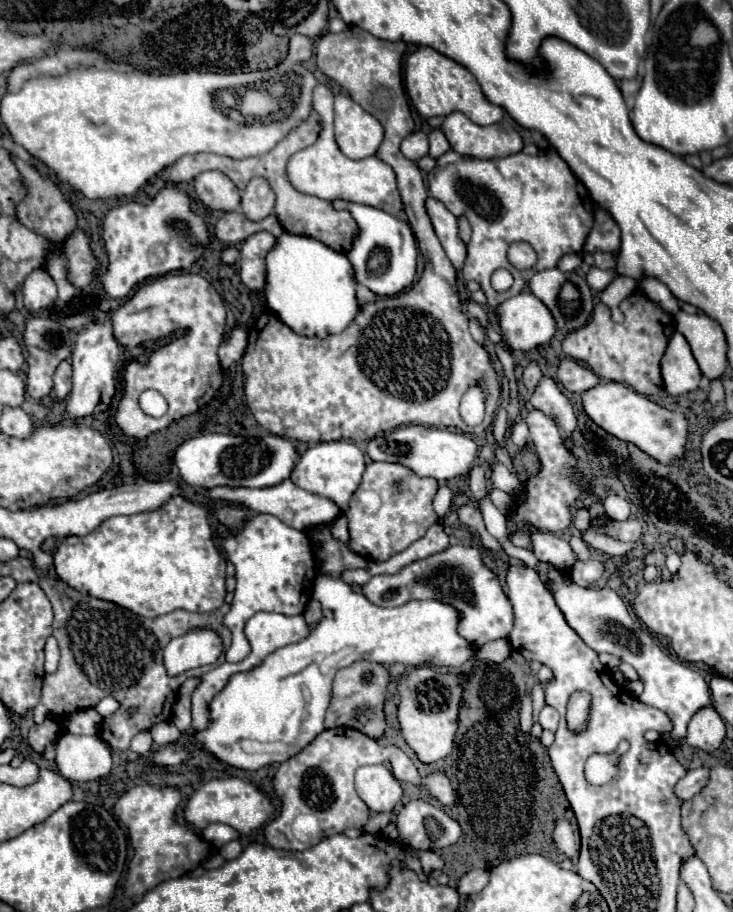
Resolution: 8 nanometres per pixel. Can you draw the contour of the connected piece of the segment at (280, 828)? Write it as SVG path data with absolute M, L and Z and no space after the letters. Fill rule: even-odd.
M332 728L324 730L320 736L316 736L300 754L294 758L286 760L280 764L276 770L276 776L272 780L274 784L274 794L280 798L280 814L266 824L264 828L264 838L272 848L280 850L296 850L298 842L292 836L292 830L288 828L296 814L314 814L320 820L322 826L322 836L338 834L344 832L346 828L362 828L370 816L368 806L358 800L358 794L354 790L354 772L360 766L366 764L382 764L390 760L394 768L394 776L400 782L412 782L412 784L426 784L430 794L442 802L444 806L452 804L456 800L456 792L450 786L450 780L444 772L436 772L426 776L424 780L420 778L416 766L412 760L392 744L382 744L354 728Z

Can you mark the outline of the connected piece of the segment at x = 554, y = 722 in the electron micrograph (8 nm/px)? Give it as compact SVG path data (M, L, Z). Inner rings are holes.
M550 706L544 708L544 728L552 730L552 732L556 732L556 728L558 728L558 712Z

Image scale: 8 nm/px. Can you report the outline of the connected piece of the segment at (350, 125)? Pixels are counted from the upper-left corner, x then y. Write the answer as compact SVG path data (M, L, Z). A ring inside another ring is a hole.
M338 94L334 102L334 136L344 156L362 160L376 154L384 130L380 122L364 112L352 98Z

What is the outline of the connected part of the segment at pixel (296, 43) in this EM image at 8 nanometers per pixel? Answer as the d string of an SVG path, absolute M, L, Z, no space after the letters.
M296 34L296 36L290 38L288 60L290 62L306 62L306 60L312 58L312 48L314 48L314 44L312 44L310 38Z

